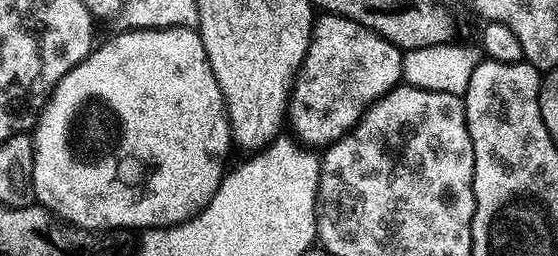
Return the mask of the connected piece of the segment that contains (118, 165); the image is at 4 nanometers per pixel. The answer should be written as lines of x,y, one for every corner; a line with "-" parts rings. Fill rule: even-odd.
151,27
122,29
117,33
119,35
112,36
107,43
99,42
90,52
90,56
80,61
80,65
72,68
50,92
50,98
46,100
46,105
32,128
34,199
65,223
84,227
88,231
106,233
111,229
118,229
114,227
142,227
141,229
175,227
176,224
191,219
205,209
210,198
218,192
218,186
222,184
222,162
225,161
230,147
232,148
230,122
226,116
224,97
220,93
220,85
216,85
216,77
212,73
208,53
204,53
204,41
195,28

